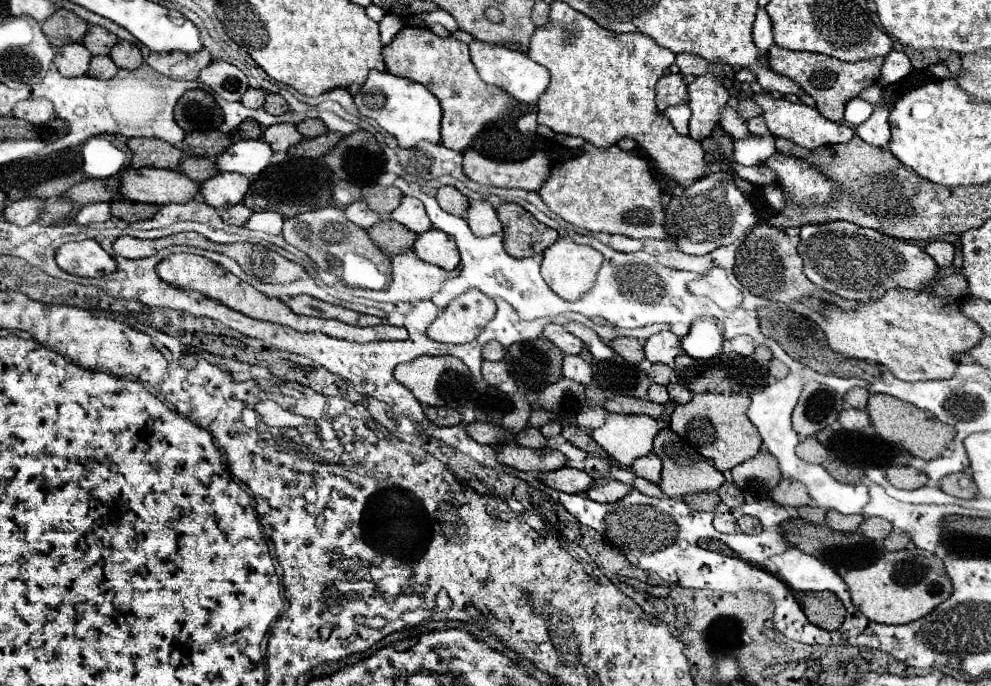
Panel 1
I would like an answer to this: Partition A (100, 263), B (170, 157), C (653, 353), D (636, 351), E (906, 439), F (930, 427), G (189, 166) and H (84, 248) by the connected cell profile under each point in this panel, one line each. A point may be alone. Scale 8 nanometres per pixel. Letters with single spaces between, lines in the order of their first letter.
A H
B
C
D
E F
G

